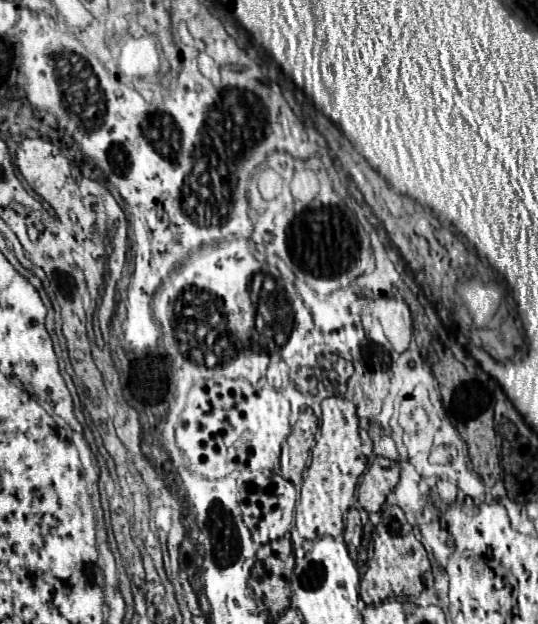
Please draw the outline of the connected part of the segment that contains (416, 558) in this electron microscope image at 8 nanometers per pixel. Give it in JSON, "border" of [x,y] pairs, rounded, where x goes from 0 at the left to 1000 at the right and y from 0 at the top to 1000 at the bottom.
{"border":[[[729,813],[729,816],[717,816],[717,819],[710,822],[706,838],[699,841],[693,854],[693,869],[695,889],[682,902],[682,915],[671,928],[667,946],[669,958],[678,965],[680,971],[704,968],[719,960],[732,962],[723,960],[729,957],[742,958],[762,957],[762,954],[781,954],[781,950],[799,938],[799,934],[796,934],[796,925],[799,925],[796,889],[792,889],[784,870],[770,861],[770,854],[766,854],[766,841],[751,832],[751,825],[747,825],[743,816]]]}

